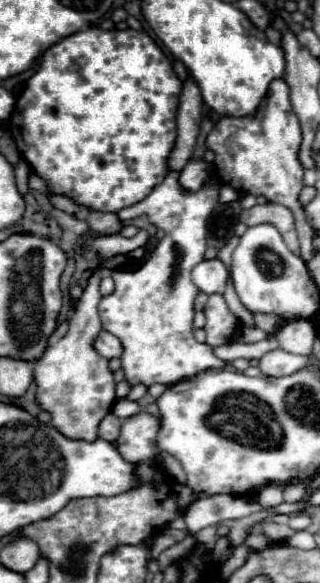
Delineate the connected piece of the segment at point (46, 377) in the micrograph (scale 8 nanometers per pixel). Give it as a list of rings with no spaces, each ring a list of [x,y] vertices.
[[[101,267],[93,269],[69,321],[67,335],[47,345],[45,353],[35,363],[37,401],[45,411],[51,413],[51,425],[69,439],[95,441],[99,421],[109,413],[111,405],[115,403],[113,373],[107,367],[107,359],[93,349],[93,339],[101,331],[101,319],[97,313],[97,305],[101,301],[101,273]]]

